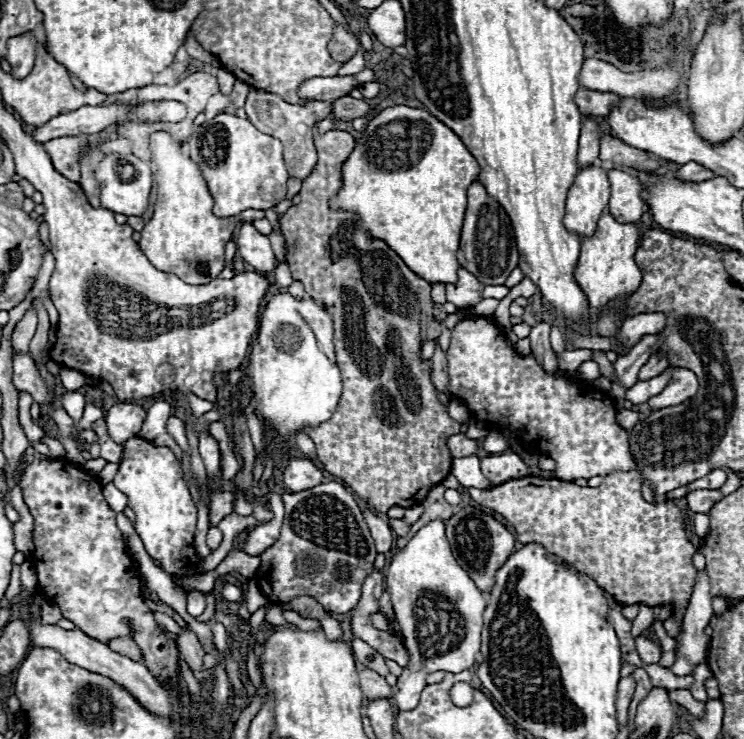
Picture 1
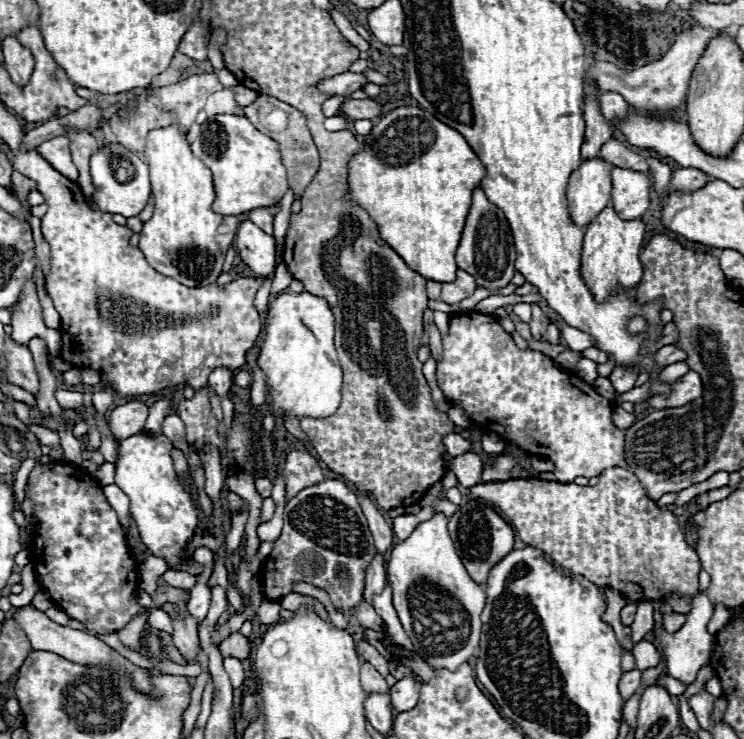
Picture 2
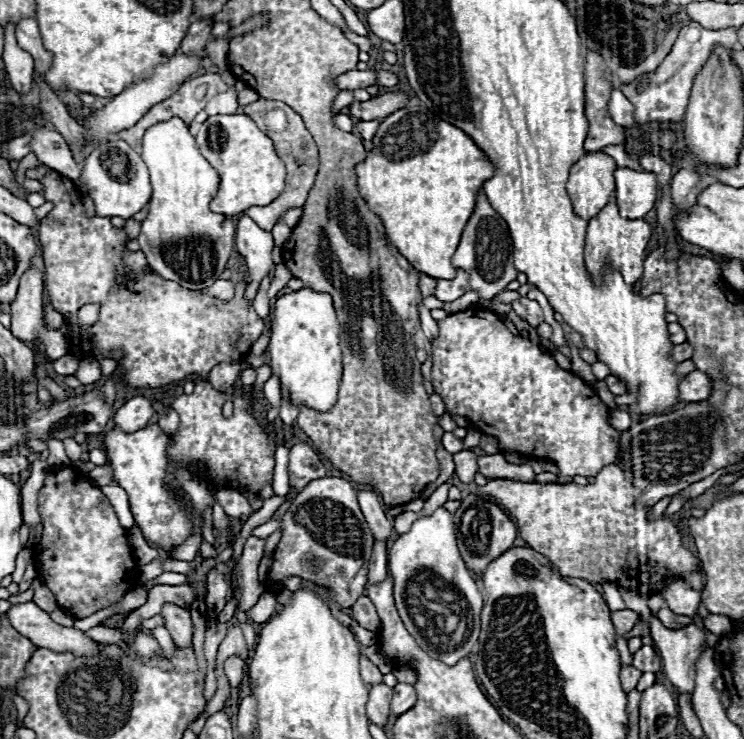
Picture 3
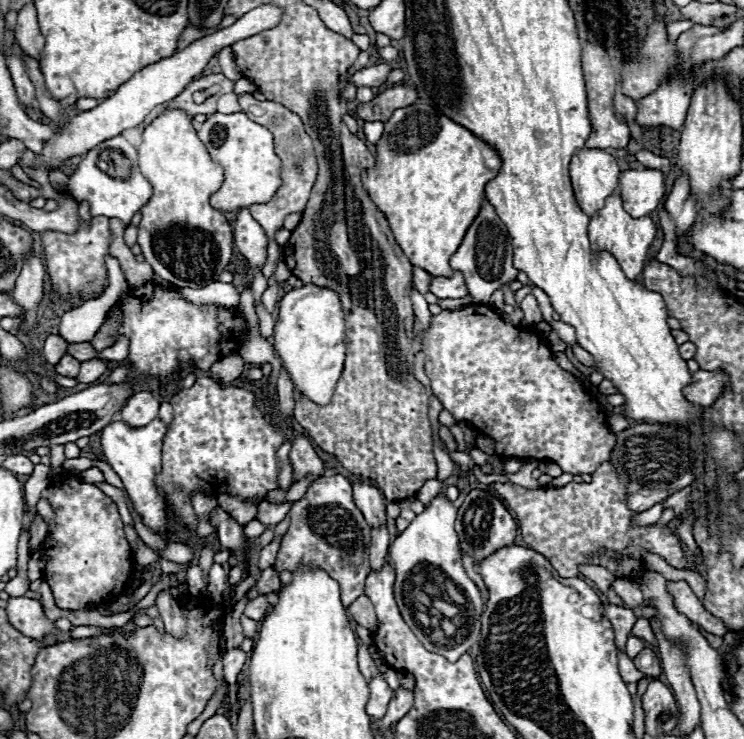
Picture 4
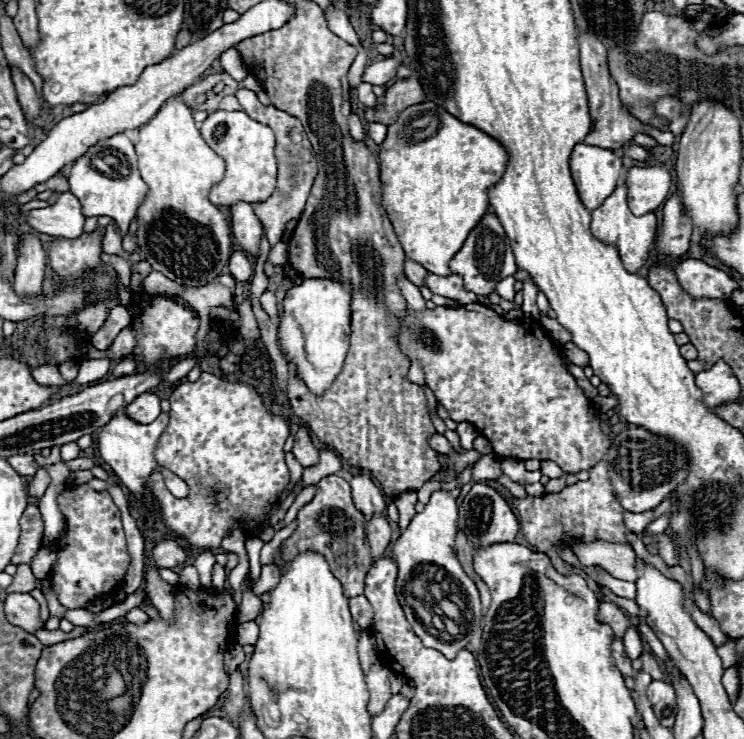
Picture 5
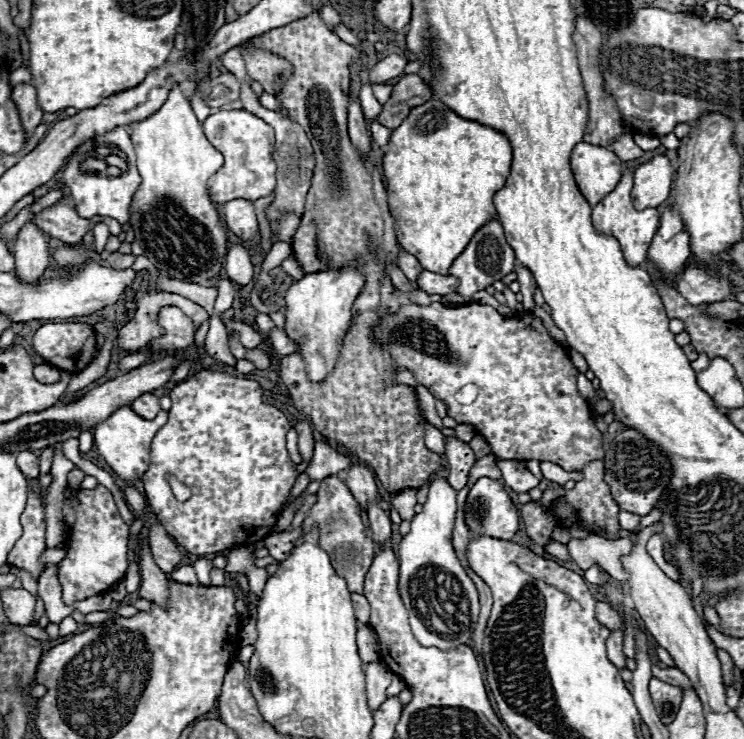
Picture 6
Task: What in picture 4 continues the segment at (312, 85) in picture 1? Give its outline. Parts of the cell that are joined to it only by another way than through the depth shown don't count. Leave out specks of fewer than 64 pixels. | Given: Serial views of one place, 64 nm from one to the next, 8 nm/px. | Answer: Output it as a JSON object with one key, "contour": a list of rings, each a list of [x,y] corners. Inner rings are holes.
{"contour":[[[390,62],[374,64],[374,66],[366,66],[364,70],[356,72],[356,74],[352,76],[352,80],[354,80],[356,86],[370,86],[370,88],[378,88],[380,84],[386,82],[386,78],[388,78],[390,72],[392,72]]]}

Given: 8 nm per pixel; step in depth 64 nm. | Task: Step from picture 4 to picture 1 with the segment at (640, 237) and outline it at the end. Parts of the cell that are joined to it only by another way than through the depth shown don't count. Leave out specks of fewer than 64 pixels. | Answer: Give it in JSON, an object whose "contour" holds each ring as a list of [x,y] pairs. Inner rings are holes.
{"contour":[[[608,212],[600,216],[594,234],[582,240],[582,250],[580,250],[576,270],[574,270],[574,278],[584,290],[584,294],[588,296],[592,312],[598,312],[608,302],[638,290],[640,280],[642,280],[640,268],[636,266],[636,260],[634,260],[634,254],[638,250],[638,240],[640,240],[638,224],[616,222],[612,214]]]}

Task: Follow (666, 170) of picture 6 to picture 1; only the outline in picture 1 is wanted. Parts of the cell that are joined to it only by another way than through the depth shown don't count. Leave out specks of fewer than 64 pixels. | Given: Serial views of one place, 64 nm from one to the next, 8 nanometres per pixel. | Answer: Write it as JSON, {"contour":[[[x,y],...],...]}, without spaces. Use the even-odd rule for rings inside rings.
{"contour":[[[610,170],[608,180],[612,186],[612,196],[608,210],[618,222],[638,222],[642,214],[648,210],[642,190],[644,184],[638,176],[624,170]]]}

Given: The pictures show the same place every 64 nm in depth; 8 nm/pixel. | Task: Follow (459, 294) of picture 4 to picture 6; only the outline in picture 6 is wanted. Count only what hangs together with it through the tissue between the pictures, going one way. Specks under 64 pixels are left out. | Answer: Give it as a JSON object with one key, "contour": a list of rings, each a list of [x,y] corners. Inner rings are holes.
{"contour":[[[422,270],[418,276],[418,290],[426,292],[426,294],[450,294],[456,292],[458,288],[458,280],[454,276],[446,276],[446,274],[436,274],[436,272],[428,272]]]}

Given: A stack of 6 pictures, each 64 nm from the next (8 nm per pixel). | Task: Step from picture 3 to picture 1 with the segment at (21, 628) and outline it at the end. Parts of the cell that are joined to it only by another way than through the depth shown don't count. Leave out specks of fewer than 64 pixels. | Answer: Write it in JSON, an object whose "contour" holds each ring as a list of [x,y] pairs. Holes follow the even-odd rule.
{"contour":[[[30,614],[30,618],[26,620],[26,624],[28,624],[28,630],[30,630],[32,646],[58,650],[68,662],[78,664],[78,666],[82,666],[82,668],[86,668],[90,672],[104,674],[104,676],[112,678],[114,682],[118,682],[120,686],[124,686],[152,714],[158,714],[158,716],[164,716],[164,718],[172,718],[176,722],[182,720],[180,718],[180,704],[178,704],[178,700],[164,690],[164,686],[150,674],[150,670],[144,664],[132,662],[130,658],[126,658],[126,656],[110,650],[108,644],[96,642],[94,638],[88,638],[82,630],[64,630],[64,628],[60,628],[56,624],[44,624],[40,620],[40,616],[36,616],[36,614]]]}

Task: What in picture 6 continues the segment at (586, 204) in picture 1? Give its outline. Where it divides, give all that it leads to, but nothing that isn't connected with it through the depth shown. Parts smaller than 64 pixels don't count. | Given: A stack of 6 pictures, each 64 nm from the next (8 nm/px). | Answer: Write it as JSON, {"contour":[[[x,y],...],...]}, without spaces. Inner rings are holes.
{"contour":[[[578,142],[572,150],[572,172],[590,206],[610,194],[622,176],[622,160],[608,148]]]}

